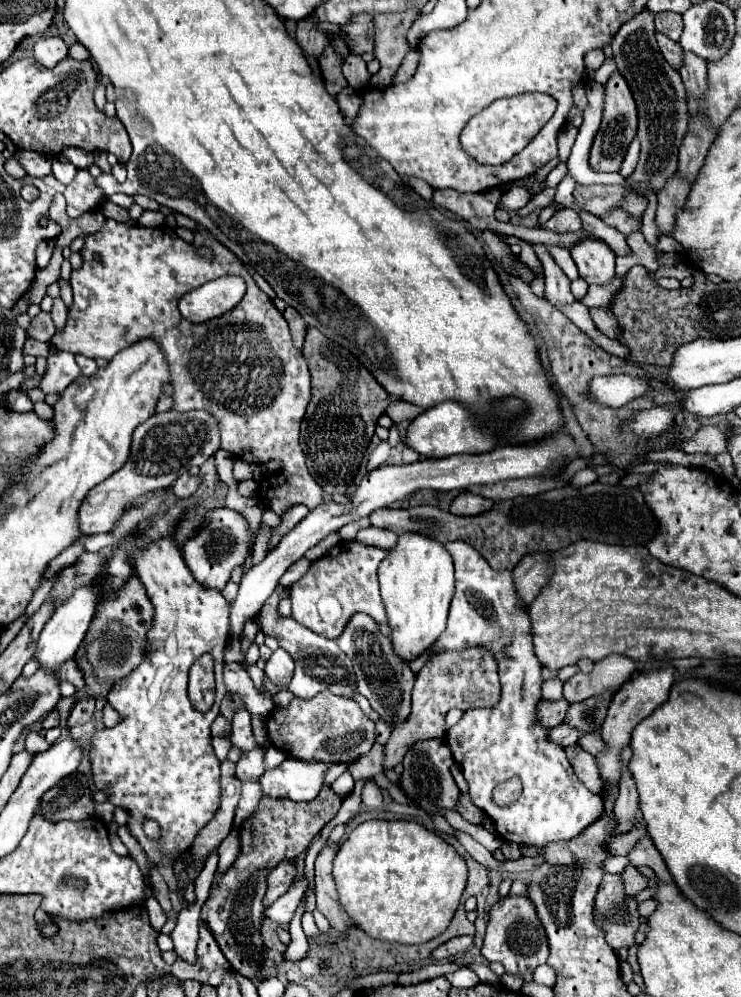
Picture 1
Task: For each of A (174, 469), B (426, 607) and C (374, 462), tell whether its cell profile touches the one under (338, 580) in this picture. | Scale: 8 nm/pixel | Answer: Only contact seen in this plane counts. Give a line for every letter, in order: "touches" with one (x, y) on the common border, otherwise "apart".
A: apart
B: touches (378, 586)
C: apart

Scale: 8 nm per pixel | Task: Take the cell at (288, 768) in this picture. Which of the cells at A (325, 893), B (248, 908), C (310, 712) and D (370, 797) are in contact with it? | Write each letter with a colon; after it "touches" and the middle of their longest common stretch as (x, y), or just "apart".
A: apart
B: touches (293, 800)
C: touches (312, 761)
D: apart

